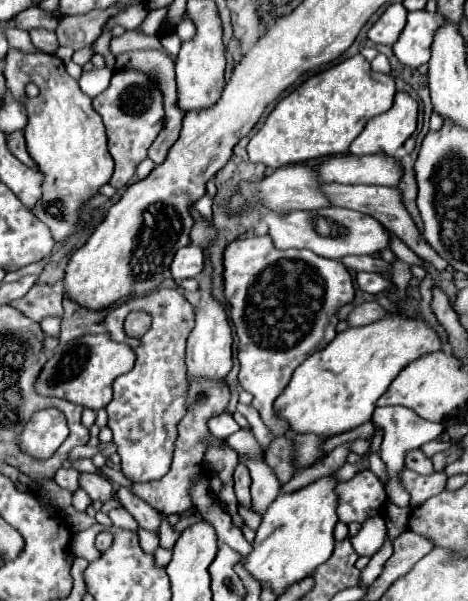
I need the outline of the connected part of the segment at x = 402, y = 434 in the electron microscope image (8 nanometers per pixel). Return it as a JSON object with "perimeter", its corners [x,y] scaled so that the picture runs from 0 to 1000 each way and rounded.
{"perimeter":[[[825,676],[825,679],[803,679],[799,682],[799,696],[795,696],[799,705],[816,709],[821,712],[821,735],[812,742],[812,759],[825,772],[825,782],[829,782],[829,805],[825,805],[825,819],[829,819],[829,829],[855,842],[855,845],[868,845],[876,839],[876,822],[855,809],[850,802],[850,785],[863,779],[863,755],[880,745],[897,745],[902,739],[927,732],[932,725],[944,722],[944,705],[932,705],[932,702],[919,702],[919,699],[906,699],[902,692],[885,689],[885,682],[876,679],[863,679],[863,676]]]}

